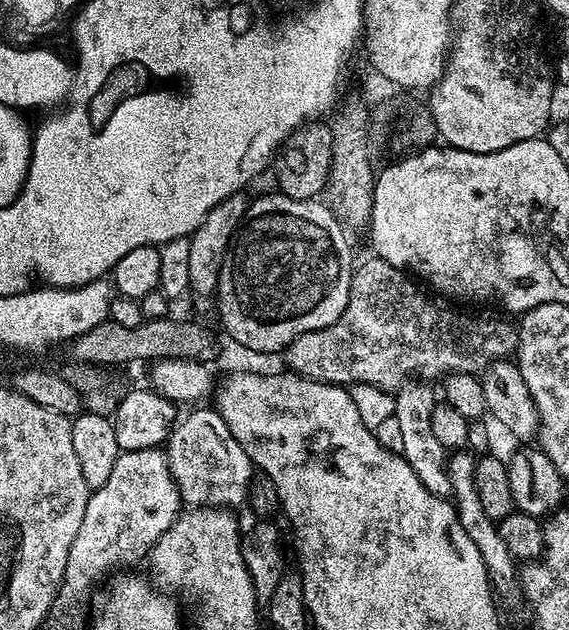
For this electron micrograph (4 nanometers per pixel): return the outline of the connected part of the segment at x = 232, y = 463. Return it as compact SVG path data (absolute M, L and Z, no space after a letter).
M195 407L187 418L180 420L171 431L171 436L165 442L167 466L179 488L180 498L191 507L236 507L243 505L247 499L248 485L251 484L253 466L249 455L233 439L229 427L225 427L225 419L214 408Z

